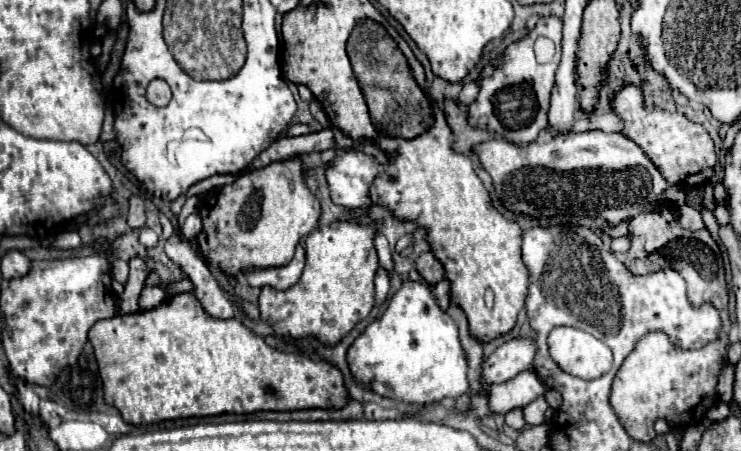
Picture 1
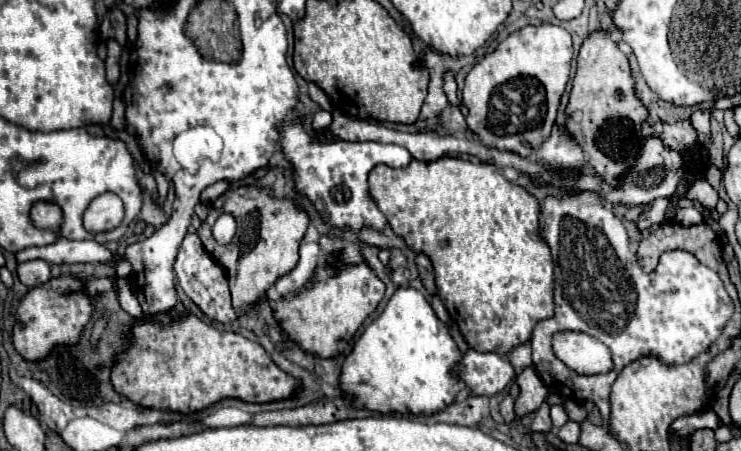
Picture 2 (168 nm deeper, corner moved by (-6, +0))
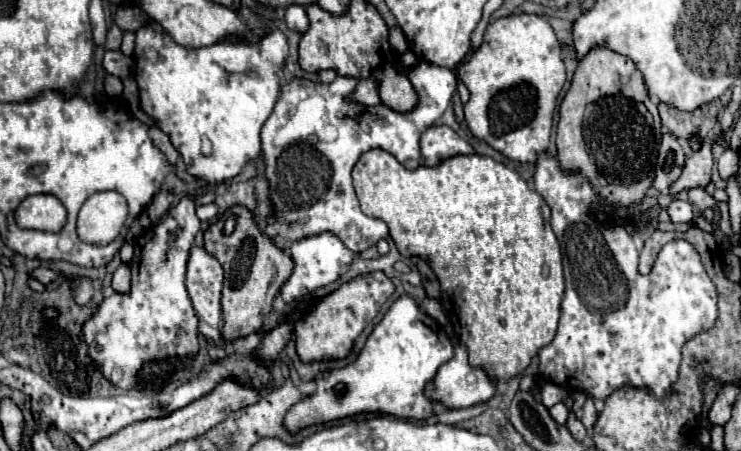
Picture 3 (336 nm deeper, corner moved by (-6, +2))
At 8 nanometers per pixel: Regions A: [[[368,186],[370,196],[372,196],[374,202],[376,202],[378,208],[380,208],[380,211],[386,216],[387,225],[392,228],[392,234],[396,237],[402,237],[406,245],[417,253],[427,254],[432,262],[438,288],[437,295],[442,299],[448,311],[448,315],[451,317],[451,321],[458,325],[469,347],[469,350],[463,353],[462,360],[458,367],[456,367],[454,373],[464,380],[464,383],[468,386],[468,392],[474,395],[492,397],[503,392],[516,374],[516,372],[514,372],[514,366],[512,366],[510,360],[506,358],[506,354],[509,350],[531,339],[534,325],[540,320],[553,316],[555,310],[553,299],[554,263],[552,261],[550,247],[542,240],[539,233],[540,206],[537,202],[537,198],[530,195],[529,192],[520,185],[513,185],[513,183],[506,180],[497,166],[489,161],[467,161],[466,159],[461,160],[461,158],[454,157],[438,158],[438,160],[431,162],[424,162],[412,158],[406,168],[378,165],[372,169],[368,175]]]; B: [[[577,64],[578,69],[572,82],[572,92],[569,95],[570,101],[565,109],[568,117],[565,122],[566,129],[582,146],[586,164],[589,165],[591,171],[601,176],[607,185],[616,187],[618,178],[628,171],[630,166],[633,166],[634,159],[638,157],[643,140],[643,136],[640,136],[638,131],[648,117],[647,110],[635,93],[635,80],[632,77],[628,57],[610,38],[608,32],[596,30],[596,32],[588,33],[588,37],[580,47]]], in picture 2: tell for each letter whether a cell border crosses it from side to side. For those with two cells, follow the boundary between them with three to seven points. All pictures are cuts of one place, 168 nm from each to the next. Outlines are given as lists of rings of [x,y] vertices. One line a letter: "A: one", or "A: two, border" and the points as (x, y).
A: two, border (469, 349), (491, 351), (505, 355)
B: one

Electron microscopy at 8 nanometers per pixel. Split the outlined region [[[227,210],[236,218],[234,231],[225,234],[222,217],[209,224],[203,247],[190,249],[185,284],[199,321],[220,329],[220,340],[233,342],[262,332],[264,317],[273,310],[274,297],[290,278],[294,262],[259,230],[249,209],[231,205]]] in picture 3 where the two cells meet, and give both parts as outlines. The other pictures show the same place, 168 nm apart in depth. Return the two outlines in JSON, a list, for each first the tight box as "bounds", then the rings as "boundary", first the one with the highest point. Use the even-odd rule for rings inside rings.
[{"bounds":[203,205,294,342],"boundary":[[[231,205],[227,210],[227,214],[234,215],[236,218],[234,231],[225,234],[224,218],[218,218],[204,231],[203,248],[214,256],[224,269],[221,297],[223,321],[220,327],[220,340],[233,342],[262,332],[264,317],[273,310],[274,297],[290,278],[294,262],[290,259],[290,255],[287,256],[263,234],[263,231],[259,230],[249,209],[242,205]]]},{"bounds":[185,247,224,329],"boundary":[[[203,247],[190,249],[185,284],[200,322],[220,329],[224,269]]]}]

